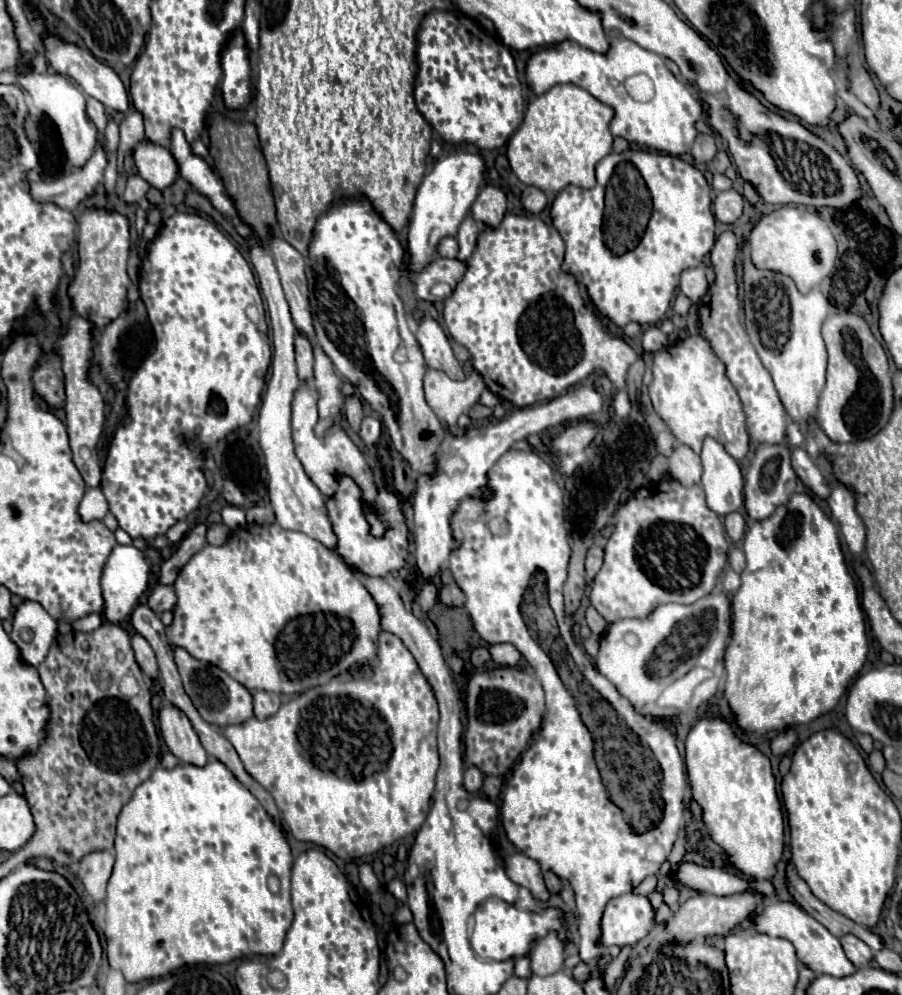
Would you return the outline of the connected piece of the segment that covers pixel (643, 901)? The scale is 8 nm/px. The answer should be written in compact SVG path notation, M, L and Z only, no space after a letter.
M623 894L609 900L601 920L601 942L609 946L635 946L655 926L655 908L643 894Z

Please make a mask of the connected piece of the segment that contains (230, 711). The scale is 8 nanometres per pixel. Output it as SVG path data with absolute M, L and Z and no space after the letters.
M175 648L173 656L183 680L183 688L205 722L221 728L227 724L241 724L253 716L253 698L243 684L239 684L235 678L231 678L227 672L223 672L217 666L201 664L185 648Z

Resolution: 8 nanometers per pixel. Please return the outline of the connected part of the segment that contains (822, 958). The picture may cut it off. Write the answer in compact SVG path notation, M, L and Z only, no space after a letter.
M793 902L765 904L765 908L753 916L753 922L755 922L757 932L769 934L769 936L781 936L781 938L789 940L797 950L799 962L803 962L817 974L829 974L835 978L843 978L843 976L851 976L857 972L857 968L845 956L839 938L833 936L825 926L821 926L813 916L809 916L805 910L801 910Z

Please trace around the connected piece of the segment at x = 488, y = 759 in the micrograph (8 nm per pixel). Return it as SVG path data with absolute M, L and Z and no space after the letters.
M499 666L487 676L471 676L465 690L467 724L463 734L463 760L467 766L477 766L483 776L505 776L527 748L533 732L541 726L545 710L543 688L537 678L523 670Z

